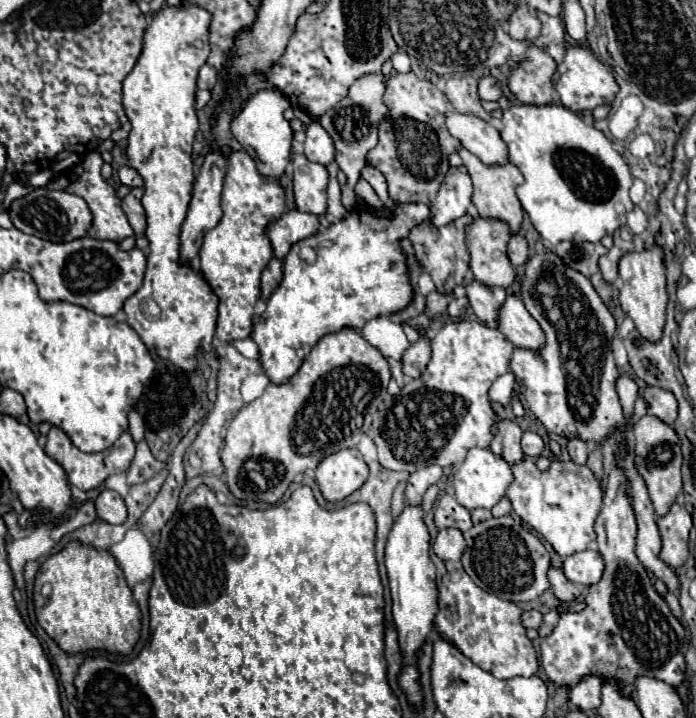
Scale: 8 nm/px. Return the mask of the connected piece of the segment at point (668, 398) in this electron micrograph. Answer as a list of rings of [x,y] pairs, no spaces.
[[[648,386],[644,390],[644,400],[648,404],[648,414],[656,416],[660,420],[664,420],[668,426],[674,424],[676,414],[678,414],[678,402],[674,398],[674,394],[656,388],[656,386]]]

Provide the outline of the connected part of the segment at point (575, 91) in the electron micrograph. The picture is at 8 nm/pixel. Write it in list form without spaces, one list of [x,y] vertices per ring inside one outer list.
[[[568,46],[564,52],[564,60],[558,64],[554,72],[554,90],[560,96],[560,102],[572,112],[594,110],[602,104],[612,104],[616,92],[620,90],[610,66],[606,66],[590,48],[584,46]]]

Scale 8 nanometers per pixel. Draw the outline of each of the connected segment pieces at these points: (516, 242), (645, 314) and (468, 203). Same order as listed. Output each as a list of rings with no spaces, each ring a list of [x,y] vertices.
[[[514,234],[508,242],[508,260],[512,262],[512,266],[522,266],[528,260],[528,242],[524,236]]]
[[[658,246],[648,248],[644,252],[630,252],[624,254],[620,260],[620,306],[626,316],[632,318],[636,330],[650,342],[658,342],[662,336],[664,320],[666,320],[666,268],[662,260],[662,250]]]
[[[464,166],[448,170],[436,194],[434,208],[436,214],[430,218],[434,226],[446,226],[448,222],[472,212],[472,180]]]

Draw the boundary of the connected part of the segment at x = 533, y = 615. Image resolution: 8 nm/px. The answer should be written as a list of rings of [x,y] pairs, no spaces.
[[[528,610],[522,614],[522,622],[526,628],[540,628],[542,624],[542,614],[536,610]]]

